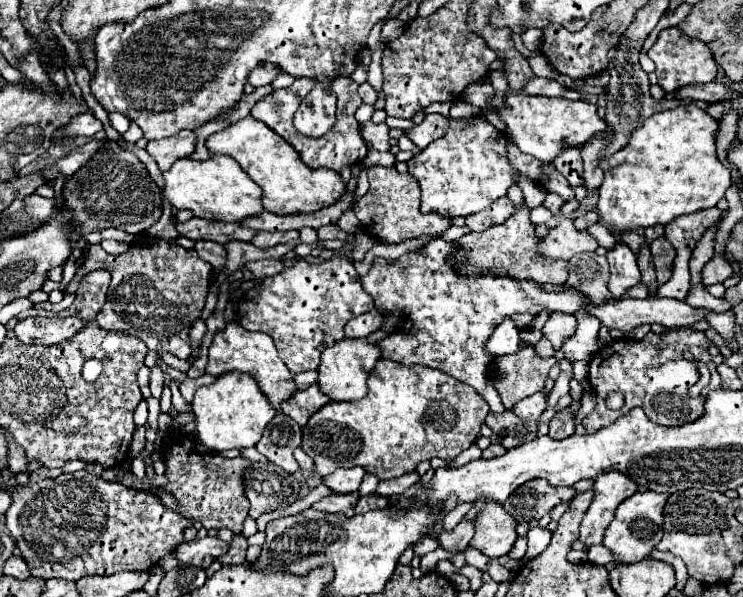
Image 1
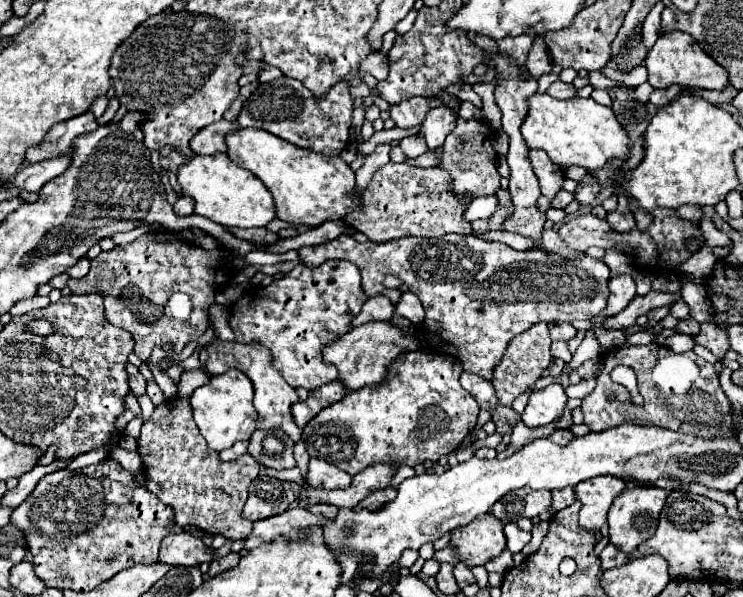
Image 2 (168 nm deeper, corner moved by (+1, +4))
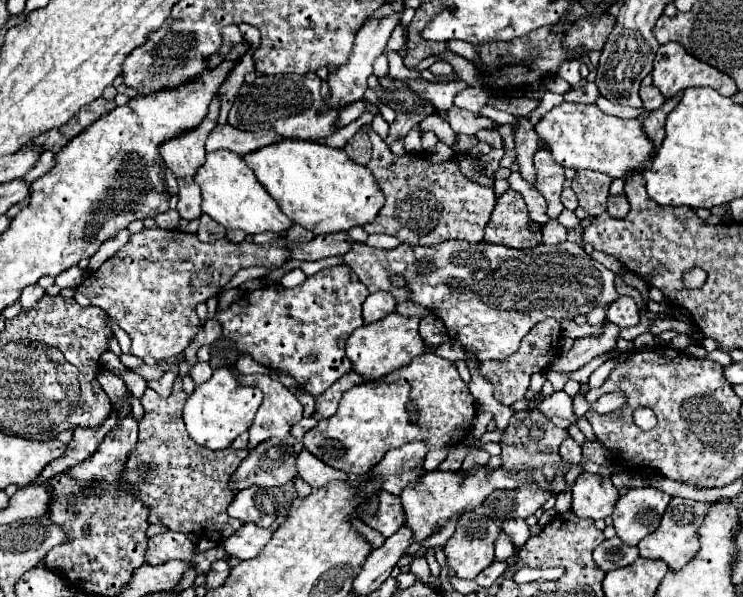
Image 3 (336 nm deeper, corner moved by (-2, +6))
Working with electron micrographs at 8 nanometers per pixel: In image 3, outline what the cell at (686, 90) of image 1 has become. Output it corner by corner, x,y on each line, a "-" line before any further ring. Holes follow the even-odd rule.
642,86
640,88
640,100
644,102
646,110
658,110
664,104
664,96
660,94
660,90
656,86

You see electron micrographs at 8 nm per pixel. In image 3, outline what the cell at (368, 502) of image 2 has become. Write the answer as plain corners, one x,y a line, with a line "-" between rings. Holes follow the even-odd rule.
384,490
378,494
378,500
380,500
380,508
378,508
376,516
364,514
364,512
360,512
360,514
370,528
378,530
384,538
388,538
404,524
404,508
402,508
398,496
392,496

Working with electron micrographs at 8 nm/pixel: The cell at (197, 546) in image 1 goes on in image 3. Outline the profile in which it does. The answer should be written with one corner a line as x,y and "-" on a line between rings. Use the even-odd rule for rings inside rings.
162,532
148,540
146,564
158,566
168,560
190,560
196,546
182,532

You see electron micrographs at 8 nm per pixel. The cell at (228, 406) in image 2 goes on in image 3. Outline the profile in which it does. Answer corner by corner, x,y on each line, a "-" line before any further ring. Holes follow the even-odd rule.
216,368
212,378
198,384
184,404
184,424
194,442
210,450
222,450
232,444
232,440
246,432
256,416
256,408
262,402
262,392
258,388
246,388
238,382
232,368

